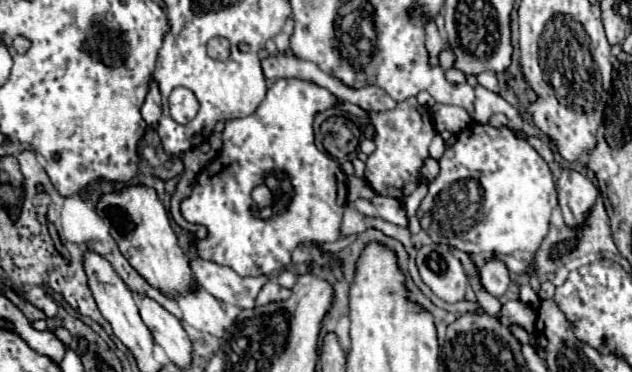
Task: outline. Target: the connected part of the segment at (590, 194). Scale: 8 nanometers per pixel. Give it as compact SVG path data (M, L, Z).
M561 168L557 176L557 192L559 206L563 210L563 218L569 226L581 224L585 220L587 210L593 206L597 198L597 190L591 180L581 172L571 172L569 168Z

